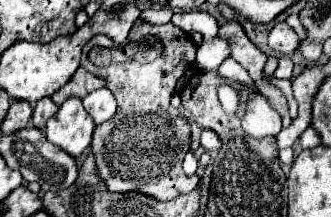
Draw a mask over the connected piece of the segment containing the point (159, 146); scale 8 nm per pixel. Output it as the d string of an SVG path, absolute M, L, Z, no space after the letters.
M137 23L131 41L141 41L147 37L159 37L165 43L165 51L159 59L145 65L128 60L111 63L107 67L97 67L87 57L89 45L85 47L81 67L99 77L105 77L109 81L107 89L111 89L117 99L115 117L95 127L91 147L99 173L111 191L139 191L159 201L169 201L181 193L189 193L199 181L197 175L187 177L181 169L181 161L185 157L185 151L189 151L191 143L191 127L185 119L177 119L179 111L173 109L169 103L177 81L195 63L197 45L189 39L189 35L183 29L175 27L173 23Z

